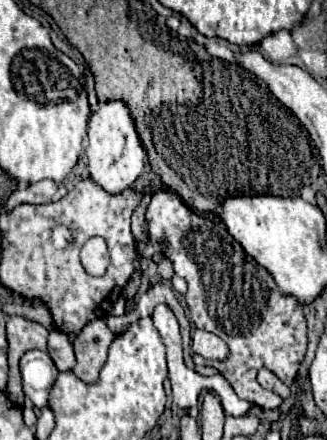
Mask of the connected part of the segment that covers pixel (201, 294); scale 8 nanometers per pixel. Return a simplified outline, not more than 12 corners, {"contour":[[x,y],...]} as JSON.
{"contour":[[171,191],[147,207],[151,239],[189,285],[197,329],[241,399],[279,407],[257,383],[295,381],[307,351],[301,303]]}

